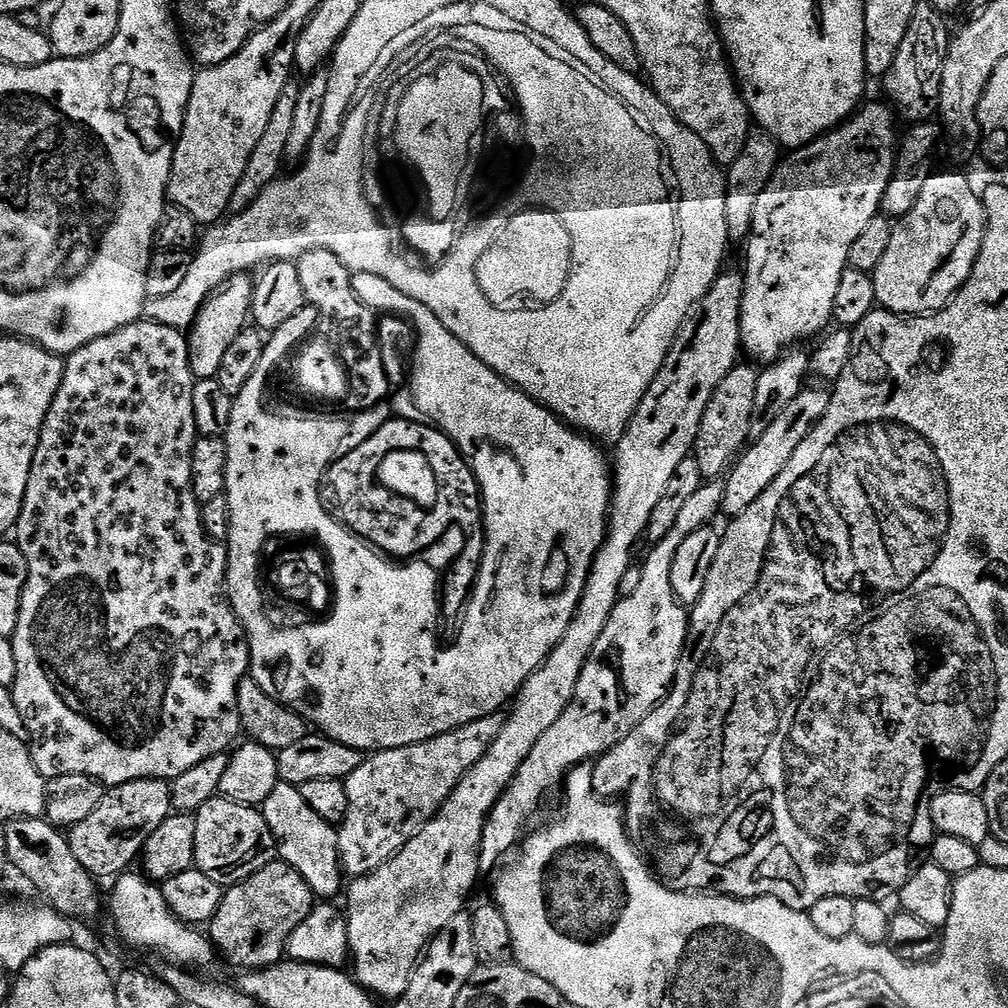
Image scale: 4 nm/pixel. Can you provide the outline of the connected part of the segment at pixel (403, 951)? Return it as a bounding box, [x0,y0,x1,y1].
[346,271,744,1002]

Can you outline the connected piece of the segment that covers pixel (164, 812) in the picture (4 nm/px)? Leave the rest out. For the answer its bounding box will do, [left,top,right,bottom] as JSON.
[67,780,174,878]

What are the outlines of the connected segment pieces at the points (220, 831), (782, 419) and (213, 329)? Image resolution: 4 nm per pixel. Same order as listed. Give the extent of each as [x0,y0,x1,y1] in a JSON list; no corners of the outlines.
[[194,794,277,886],[723,386,829,518],[187,274,253,380]]

